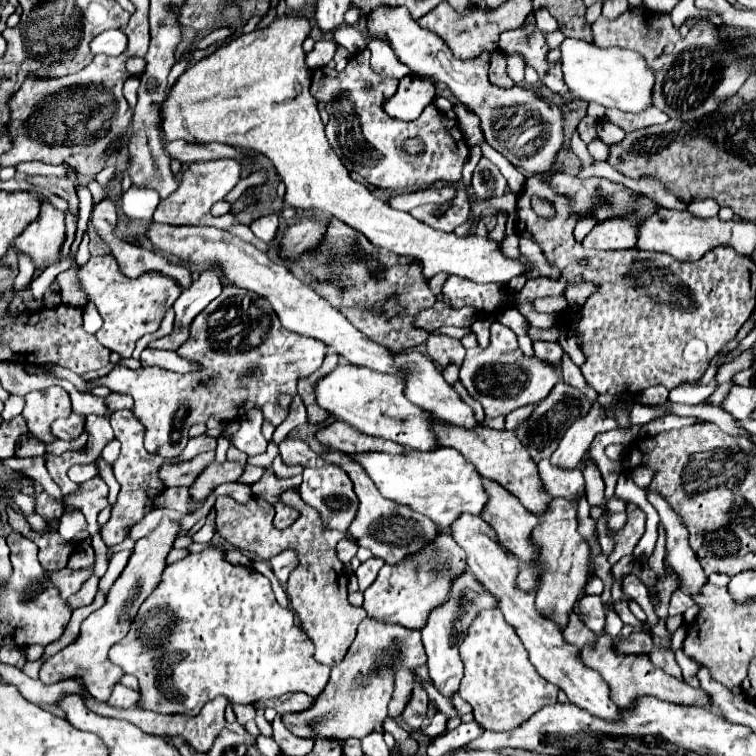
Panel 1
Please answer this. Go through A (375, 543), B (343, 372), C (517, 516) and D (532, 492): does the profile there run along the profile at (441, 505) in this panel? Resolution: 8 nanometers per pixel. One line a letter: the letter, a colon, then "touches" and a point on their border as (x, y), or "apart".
A: touches (389, 498)
B: touches (423, 450)
C: touches (486, 496)
D: touches (464, 458)

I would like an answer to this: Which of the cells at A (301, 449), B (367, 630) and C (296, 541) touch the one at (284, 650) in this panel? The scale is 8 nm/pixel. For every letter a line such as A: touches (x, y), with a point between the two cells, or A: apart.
A: apart
B: touches (326, 684)
C: touches (310, 639)

